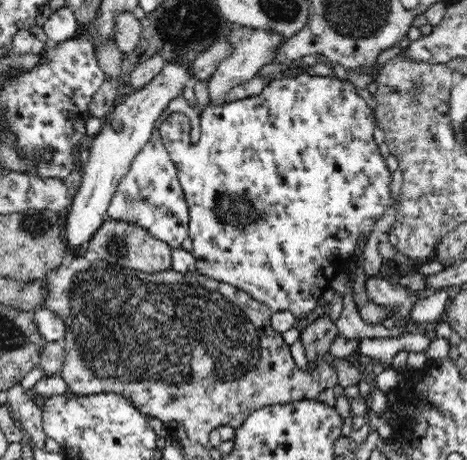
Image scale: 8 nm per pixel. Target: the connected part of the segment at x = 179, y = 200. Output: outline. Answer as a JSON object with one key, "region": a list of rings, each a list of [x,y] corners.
{"region":[[[182,96],[172,99],[160,117],[156,119],[156,125],[148,143],[132,160],[128,173],[120,179],[120,183],[116,186],[116,193],[112,195],[107,214],[112,220],[142,227],[152,238],[164,241],[172,248],[179,248],[188,237],[190,213],[176,165],[164,145],[158,128],[168,115],[174,113],[186,114],[191,123],[192,139],[194,142],[198,141],[201,136],[201,114]]]}

